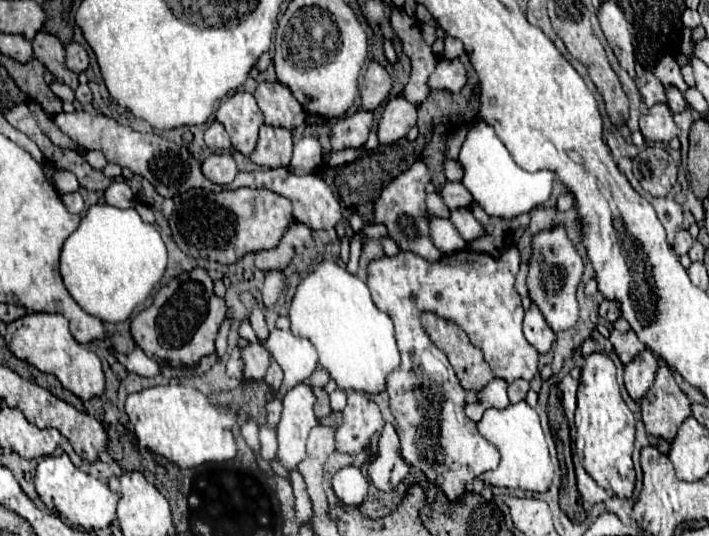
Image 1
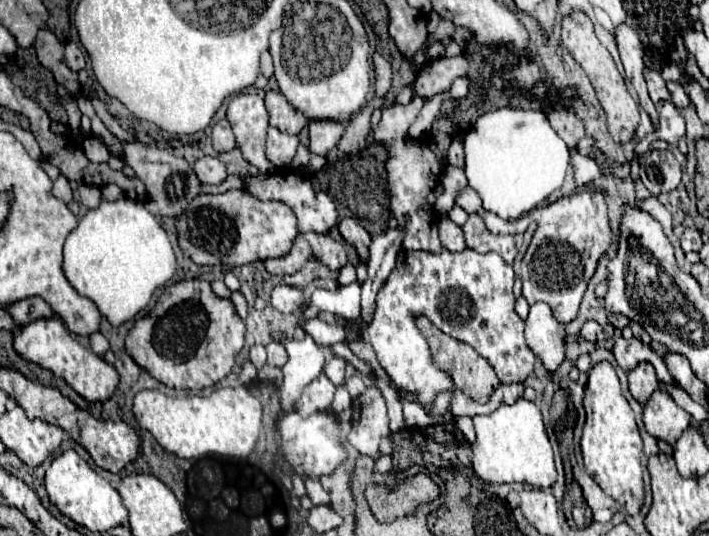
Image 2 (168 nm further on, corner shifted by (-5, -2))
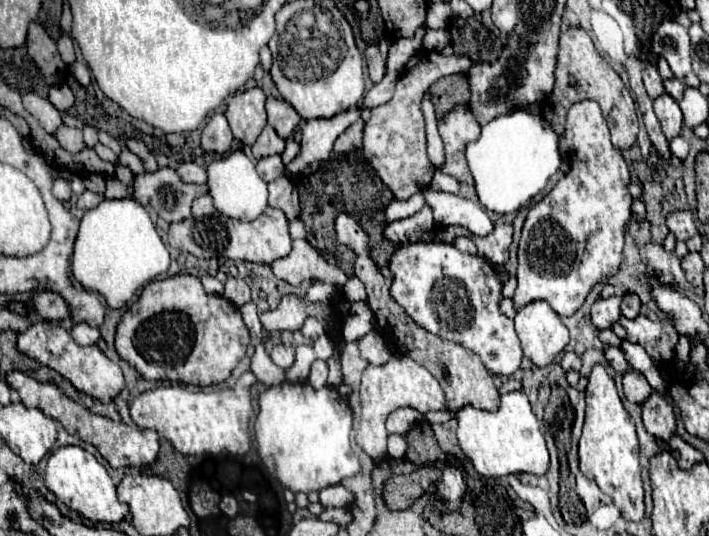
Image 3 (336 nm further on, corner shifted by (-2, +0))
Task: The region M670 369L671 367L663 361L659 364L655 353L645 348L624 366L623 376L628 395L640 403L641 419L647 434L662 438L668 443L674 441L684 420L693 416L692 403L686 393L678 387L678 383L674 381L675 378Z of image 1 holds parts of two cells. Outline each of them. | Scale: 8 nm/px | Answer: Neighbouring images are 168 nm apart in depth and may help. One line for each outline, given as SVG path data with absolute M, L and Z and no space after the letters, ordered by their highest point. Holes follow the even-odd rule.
M643 349L630 363L624 366L624 383L628 395L634 401L641 401L654 382L659 363L650 349Z
M665 362L659 364L654 382L640 403L642 422L647 434L672 443L679 429L693 416L691 401L674 381L671 367Z

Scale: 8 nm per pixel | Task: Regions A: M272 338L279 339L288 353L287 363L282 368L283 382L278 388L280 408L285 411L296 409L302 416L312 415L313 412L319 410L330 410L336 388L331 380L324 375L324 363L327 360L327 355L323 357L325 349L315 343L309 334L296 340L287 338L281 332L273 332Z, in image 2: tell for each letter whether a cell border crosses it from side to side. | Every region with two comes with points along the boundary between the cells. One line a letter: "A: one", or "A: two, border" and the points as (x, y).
A: two, border (323, 372), (302, 391), (296, 400), (295, 408)

